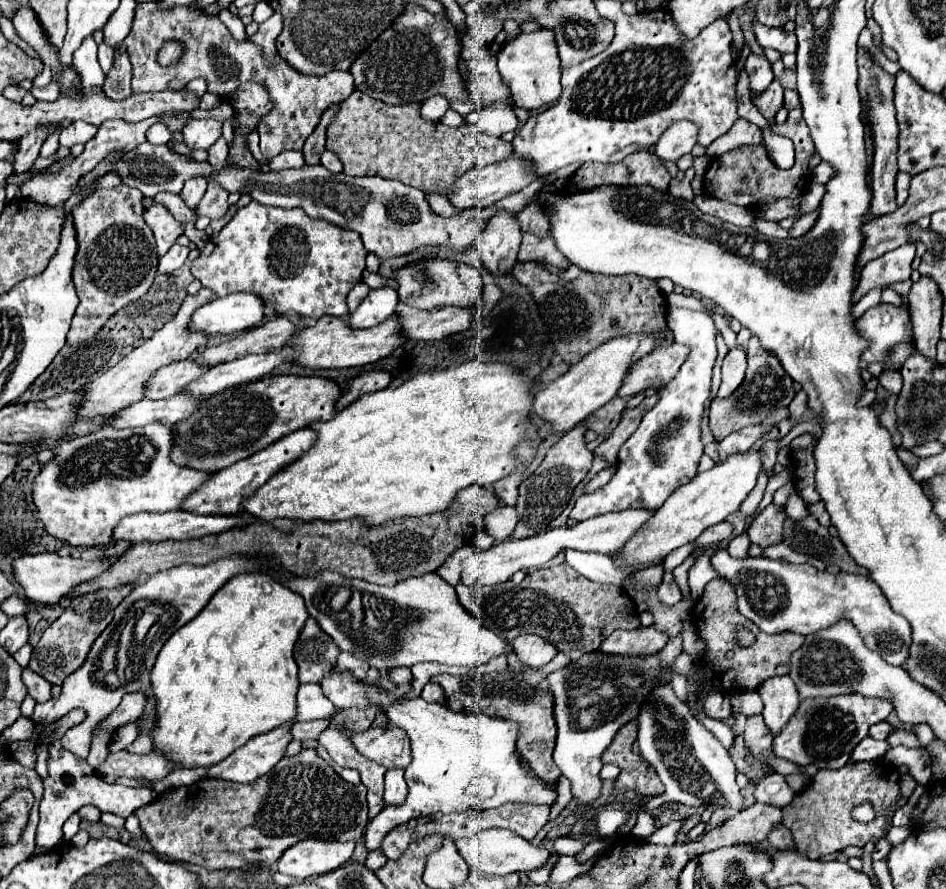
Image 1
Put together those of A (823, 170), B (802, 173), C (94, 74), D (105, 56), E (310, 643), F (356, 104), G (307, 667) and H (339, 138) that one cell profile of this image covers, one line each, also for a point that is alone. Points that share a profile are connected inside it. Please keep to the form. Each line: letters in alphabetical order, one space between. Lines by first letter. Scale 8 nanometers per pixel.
A
B
C
D
E G
F H

